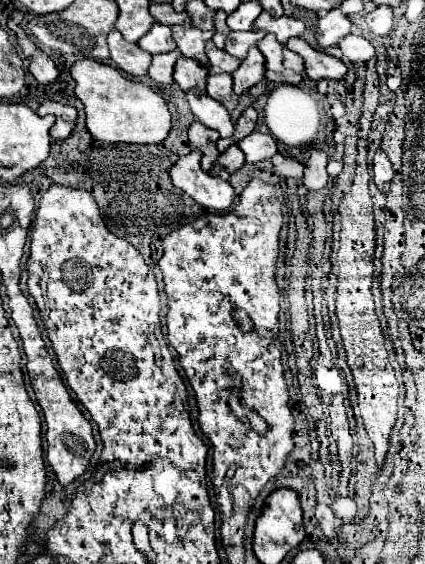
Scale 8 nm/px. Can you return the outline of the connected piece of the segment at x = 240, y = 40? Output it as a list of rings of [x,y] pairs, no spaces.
[[[232,31],[232,33],[228,35],[228,39],[226,39],[226,47],[224,47],[224,49],[226,49],[230,55],[234,55],[234,57],[244,59],[246,53],[248,53],[248,49],[250,49],[252,45],[256,45],[264,35],[266,35],[266,33],[262,33],[262,31],[246,31],[246,33]]]

